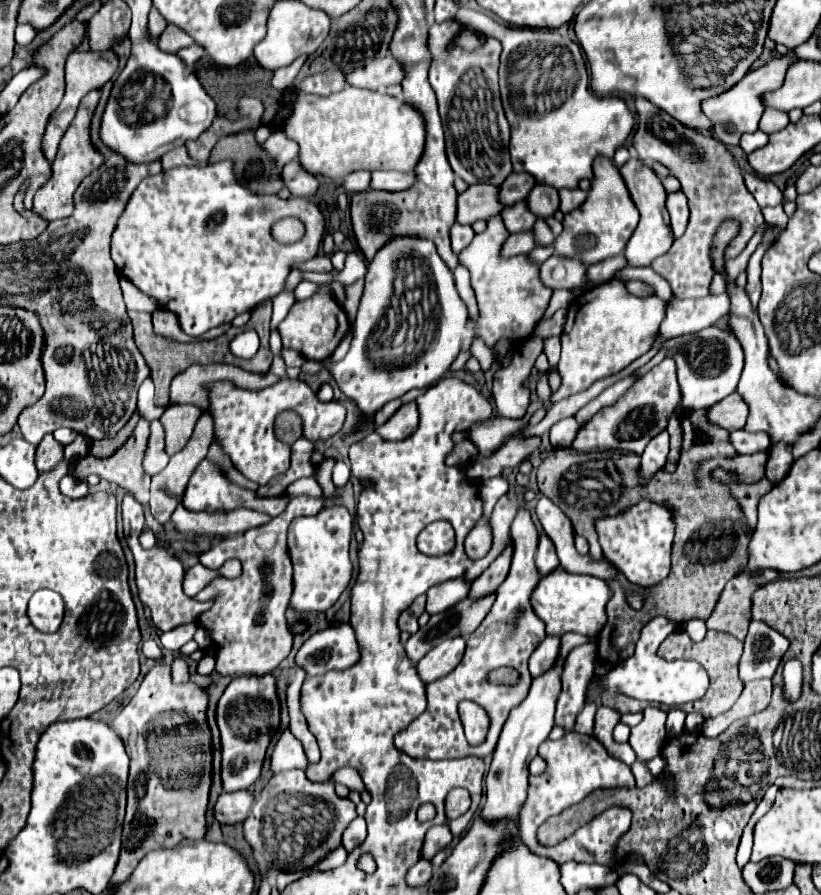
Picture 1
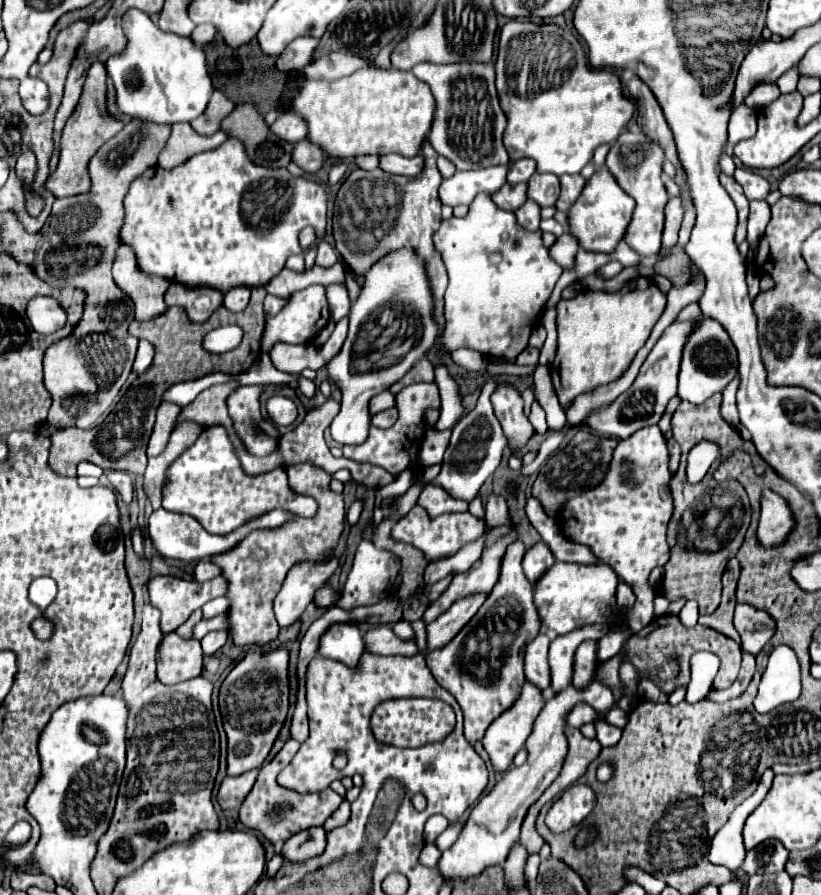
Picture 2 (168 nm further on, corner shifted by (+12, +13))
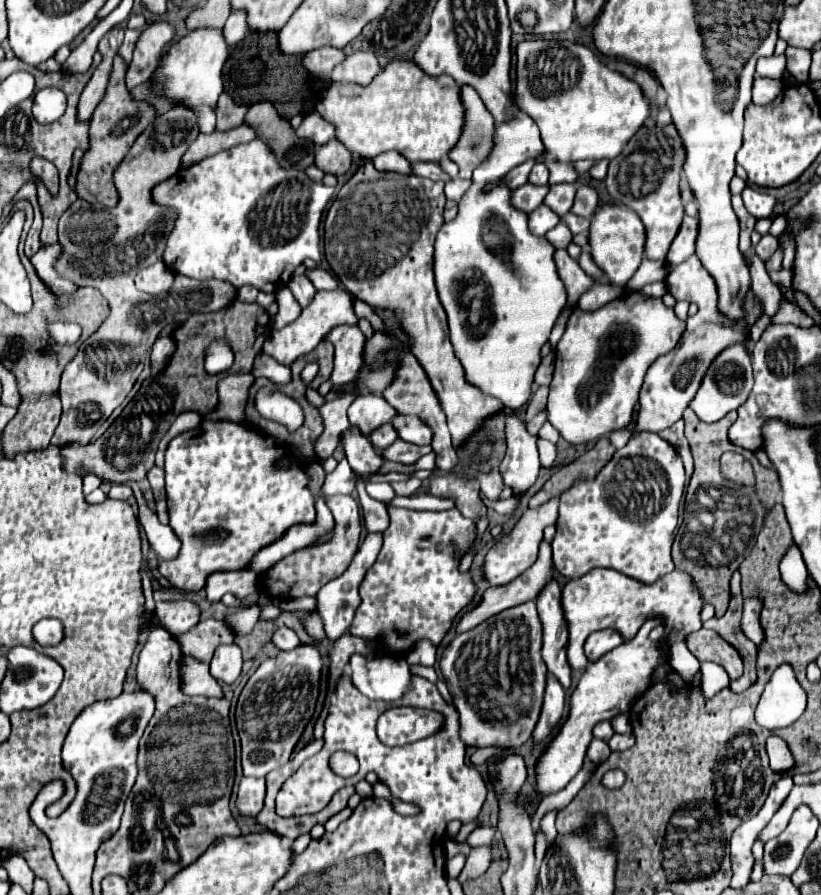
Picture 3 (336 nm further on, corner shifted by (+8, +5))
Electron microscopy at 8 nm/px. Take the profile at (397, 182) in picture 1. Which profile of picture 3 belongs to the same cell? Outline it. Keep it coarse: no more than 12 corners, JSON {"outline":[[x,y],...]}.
{"outline":[[412,163],[412,175],[448,181],[438,163]]}

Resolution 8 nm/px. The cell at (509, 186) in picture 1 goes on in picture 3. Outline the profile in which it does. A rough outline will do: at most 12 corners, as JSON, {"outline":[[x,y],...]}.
{"outline":[[536,163],[528,181],[532,185],[548,185],[548,169]]}

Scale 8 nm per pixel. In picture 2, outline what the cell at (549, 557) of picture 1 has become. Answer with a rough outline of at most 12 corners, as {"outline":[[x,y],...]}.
{"outline":[[536,543],[522,559],[534,585],[554,565],[552,551]]}

